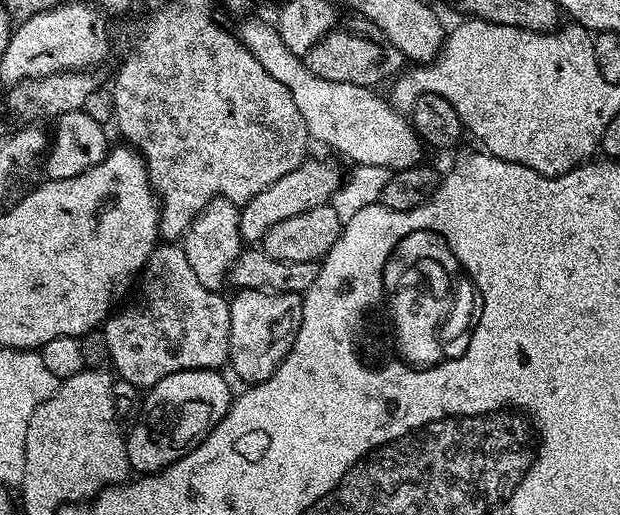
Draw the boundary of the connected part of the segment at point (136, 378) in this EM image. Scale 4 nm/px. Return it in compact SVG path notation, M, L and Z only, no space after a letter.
M173 242L158 243L140 273L136 292L137 297L122 312L114 311L103 325L111 368L120 379L131 382L139 389L148 390L176 372L196 368L221 370L228 365L229 300L221 292L209 292L207 286L199 282L199 274L191 270L191 262L187 262L184 247Z

